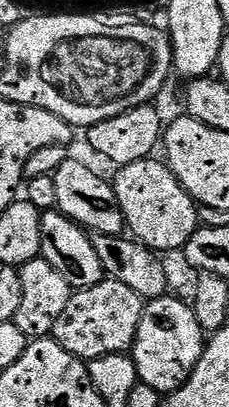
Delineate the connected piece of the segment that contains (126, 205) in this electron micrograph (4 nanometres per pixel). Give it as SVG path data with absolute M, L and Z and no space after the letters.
M148 159L118 166L116 177L113 177L117 203L123 212L123 224L129 230L130 236L141 245L146 245L148 249L156 254L171 253L174 249L182 250L189 243L196 229L200 228L199 208L200 206L181 187L181 183L173 175L173 171L162 160Z

